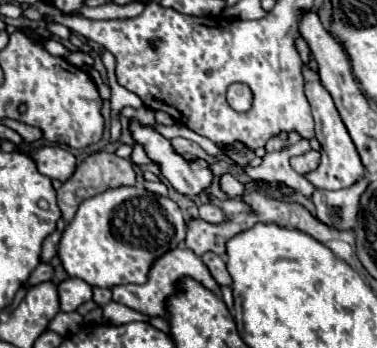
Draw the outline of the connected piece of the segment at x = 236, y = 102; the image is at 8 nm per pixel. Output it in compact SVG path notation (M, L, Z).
M233 83L227 91L227 101L235 111L247 111L251 107L251 91L243 83Z

